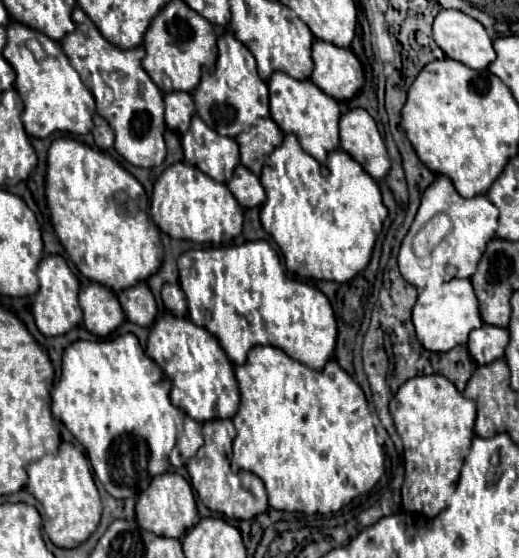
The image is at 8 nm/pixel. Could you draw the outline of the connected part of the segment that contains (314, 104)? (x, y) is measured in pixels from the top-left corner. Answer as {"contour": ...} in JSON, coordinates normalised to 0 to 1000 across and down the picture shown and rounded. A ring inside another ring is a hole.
{"contour":[[[526,131],[522,142],[514,145],[518,156],[518,192],[522,192],[522,213],[534,220],[534,228],[545,238],[565,238],[572,242],[580,263],[615,289],[622,314],[626,306],[626,285],[638,271],[653,267],[653,210],[657,210],[657,195],[653,185],[645,177],[638,177],[634,170],[622,170],[622,163],[615,163],[615,156],[607,156],[607,149],[592,145],[572,145],[565,138],[557,138],[553,131]]]}

